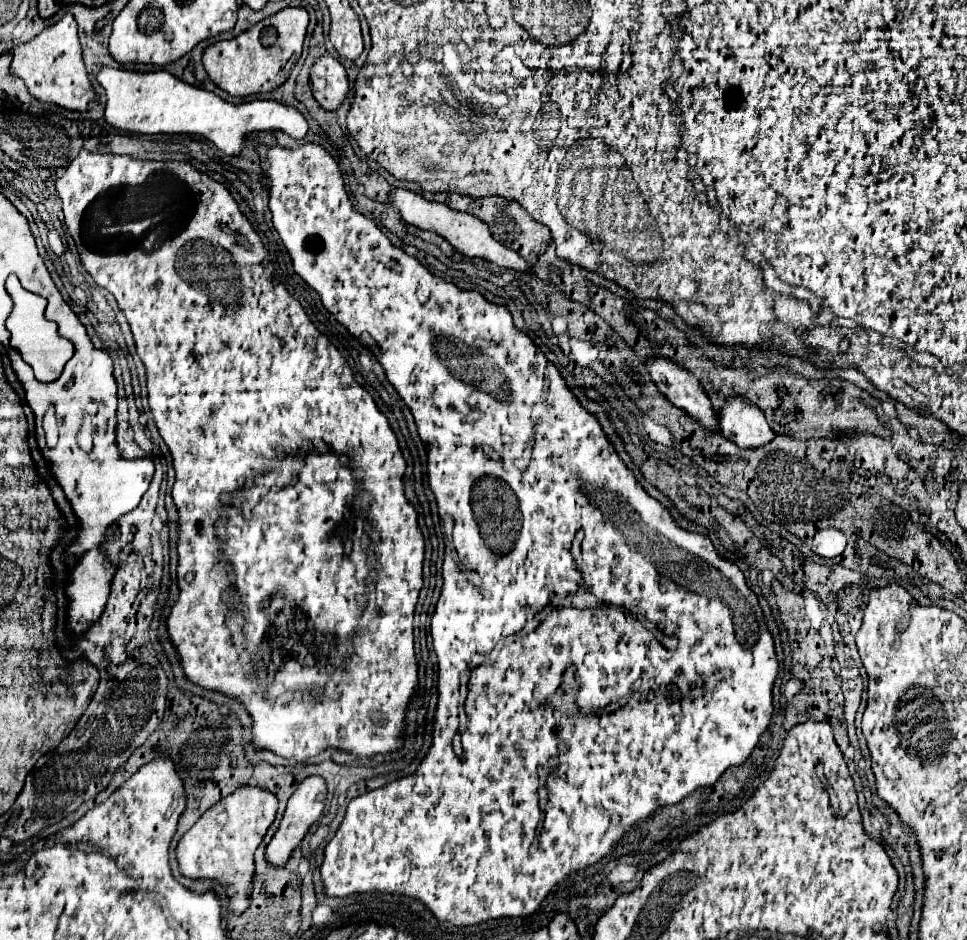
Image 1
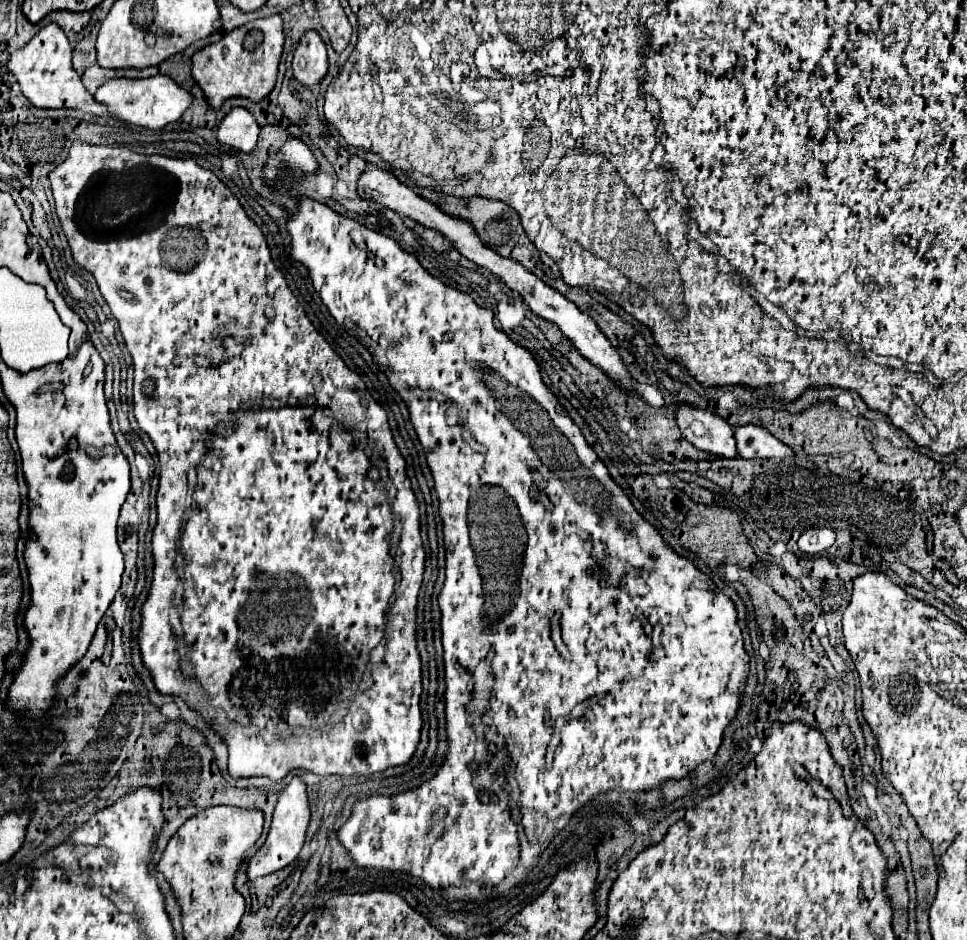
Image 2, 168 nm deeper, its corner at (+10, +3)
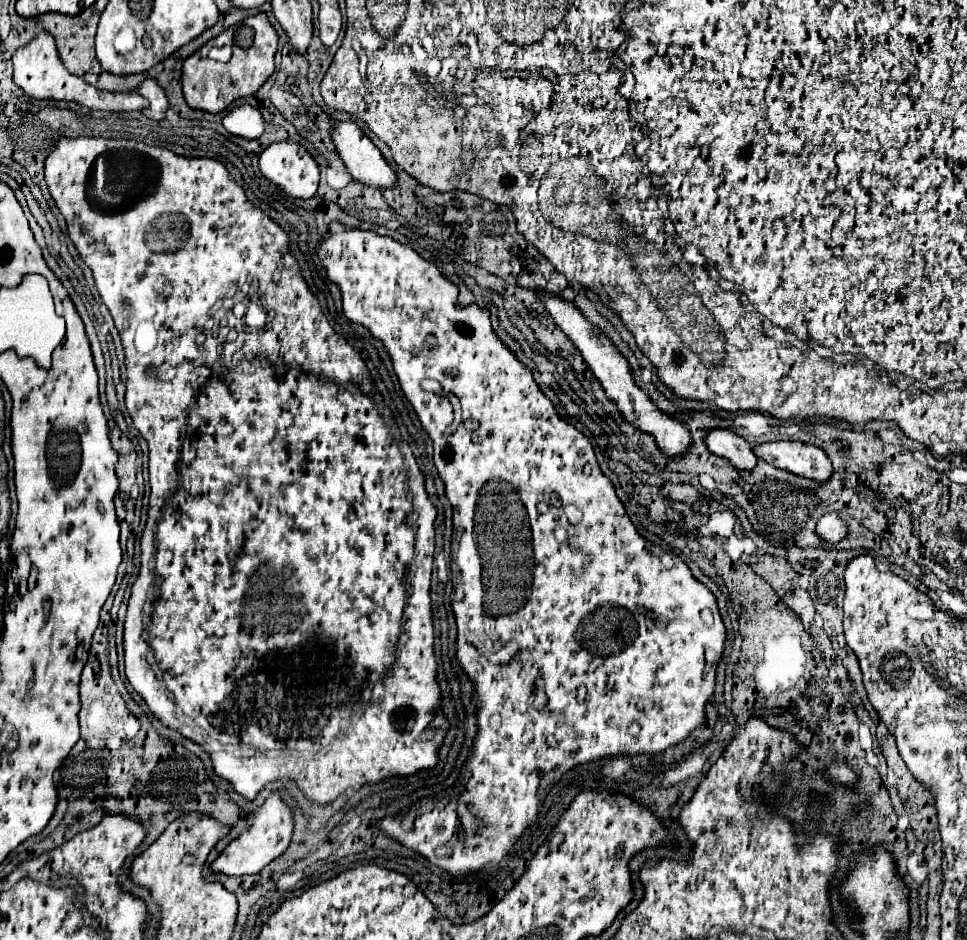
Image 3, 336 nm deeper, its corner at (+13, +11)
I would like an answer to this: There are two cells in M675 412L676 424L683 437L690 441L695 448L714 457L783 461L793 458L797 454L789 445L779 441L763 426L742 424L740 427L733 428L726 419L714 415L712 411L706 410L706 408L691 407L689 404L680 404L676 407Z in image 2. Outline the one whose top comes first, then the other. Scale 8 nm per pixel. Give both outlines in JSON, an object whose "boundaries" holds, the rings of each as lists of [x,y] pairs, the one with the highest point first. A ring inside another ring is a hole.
{"boundaries":[[[[680,404],[675,409],[676,424],[693,446],[714,457],[740,458],[736,451],[734,428],[726,419],[706,408]]],[[[742,424],[734,428],[736,451],[742,459],[783,461],[796,456],[796,452],[779,441],[763,426]]]]}

